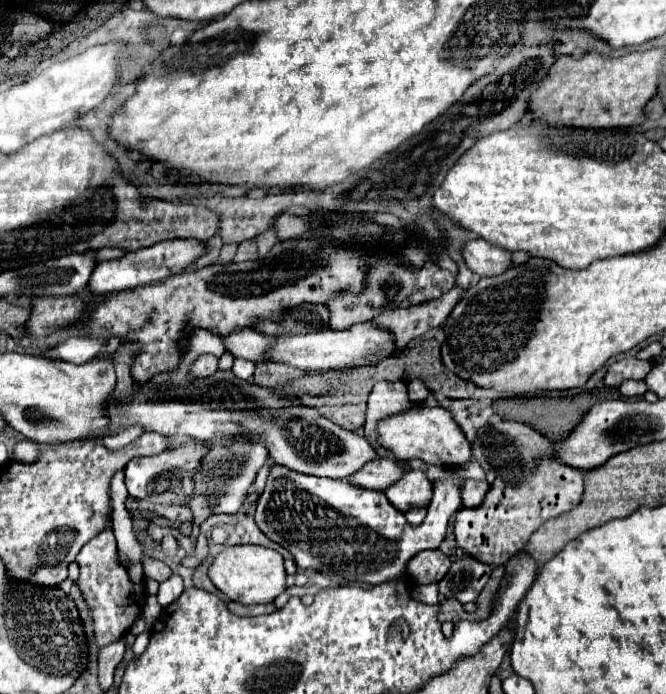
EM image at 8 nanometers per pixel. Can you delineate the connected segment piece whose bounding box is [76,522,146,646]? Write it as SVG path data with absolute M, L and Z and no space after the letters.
M106 524L106 530L98 536L94 536L76 556L76 564L80 566L80 576L76 580L94 620L94 632L96 632L96 644L106 646L116 640L120 640L130 626L138 620L142 612L142 602L146 598L146 586L144 582L134 584L128 576L128 570L118 558L116 540L112 534L112 524Z

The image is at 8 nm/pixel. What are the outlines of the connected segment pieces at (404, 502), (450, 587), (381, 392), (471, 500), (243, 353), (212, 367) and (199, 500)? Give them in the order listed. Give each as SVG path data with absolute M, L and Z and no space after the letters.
M408 470L400 482L386 490L388 500L400 512L408 512L418 506L428 506L434 492L434 484L422 470Z
M464 556L452 562L448 574L438 582L442 598L456 598L462 604L474 602L480 590L486 586L492 568L472 556Z
M378 382L374 384L370 396L368 396L368 412L366 412L366 424L364 424L364 438L372 444L374 450L380 450L378 442L374 442L374 426L382 418L390 418L390 414L398 414L402 410L410 410L412 402L408 400L408 390L404 382Z
M478 480L462 482L462 504L464 504L464 508L482 504L482 498L486 496L486 490L488 490L486 482L478 482Z
M246 328L240 332L232 332L232 334L224 336L222 340L224 340L226 350L234 358L246 358L246 360L252 360L256 364L266 362L266 358L262 358L262 354L266 354L266 346L270 346L268 334Z
M212 354L198 356L192 366L190 366L190 376L192 378L208 378L218 370L218 358Z
M216 438L210 442L210 452L204 456L202 470L194 476L194 498L190 510L196 524L202 524L212 514L236 514L242 508L248 486L254 482L260 466L268 462L268 452L262 442L248 442L244 438Z

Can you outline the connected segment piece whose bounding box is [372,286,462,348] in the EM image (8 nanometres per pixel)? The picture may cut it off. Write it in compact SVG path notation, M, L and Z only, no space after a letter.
M454 286L450 292L446 292L442 298L410 306L410 308L394 308L394 310L384 310L378 318L374 318L374 324L380 324L388 328L392 334L396 334L396 344L406 346L410 340L424 336L430 328L440 326L456 302L460 300L462 288Z

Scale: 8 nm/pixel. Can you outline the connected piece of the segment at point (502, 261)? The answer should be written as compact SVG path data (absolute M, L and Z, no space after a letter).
M482 238L470 240L464 246L462 254L468 268L480 276L498 276L512 266L512 254Z

